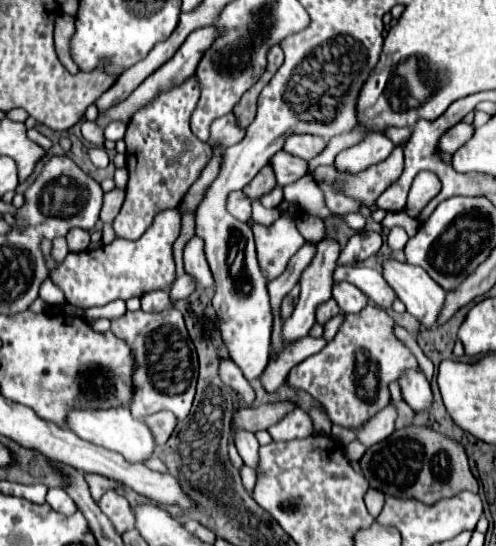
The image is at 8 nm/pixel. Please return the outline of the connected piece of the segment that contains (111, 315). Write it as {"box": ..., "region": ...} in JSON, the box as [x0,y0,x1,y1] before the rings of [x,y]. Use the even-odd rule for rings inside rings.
{"box":[85,299,127,321],"region":[[[117,299],[117,301],[111,301],[111,303],[103,305],[103,307],[89,307],[85,311],[85,319],[87,321],[95,321],[95,319],[109,319],[109,321],[113,321],[113,319],[123,317],[125,311],[127,311],[125,309],[125,301]]]}

